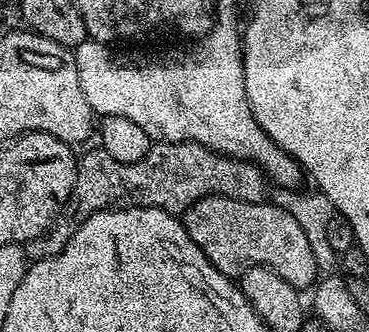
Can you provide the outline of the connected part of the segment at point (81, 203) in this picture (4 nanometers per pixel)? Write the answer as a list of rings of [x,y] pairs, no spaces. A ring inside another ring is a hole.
[[[158,142],[152,146],[134,164],[122,164],[122,160],[114,160],[103,148],[86,151],[79,155],[76,164],[76,183],[72,189],[70,207],[72,206],[73,223],[85,222],[91,214],[101,214],[103,210],[165,210],[173,216],[183,215],[199,198],[208,198],[212,194],[221,194],[224,198],[233,198],[243,202],[267,202],[270,179],[259,166],[253,162],[243,162],[240,158],[227,158],[217,150],[206,148],[197,142]]]

